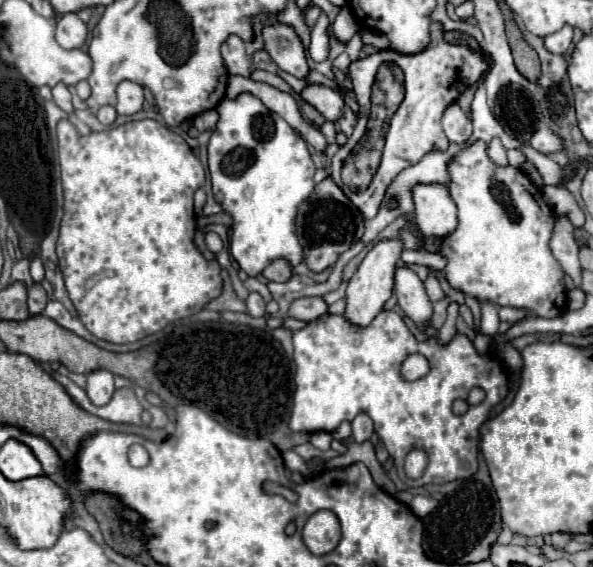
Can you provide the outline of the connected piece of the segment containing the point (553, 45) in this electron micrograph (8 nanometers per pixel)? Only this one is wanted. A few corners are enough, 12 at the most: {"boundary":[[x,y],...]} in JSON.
{"boundary":[[572,26],[544,38],[552,54],[566,54],[572,44]]}

